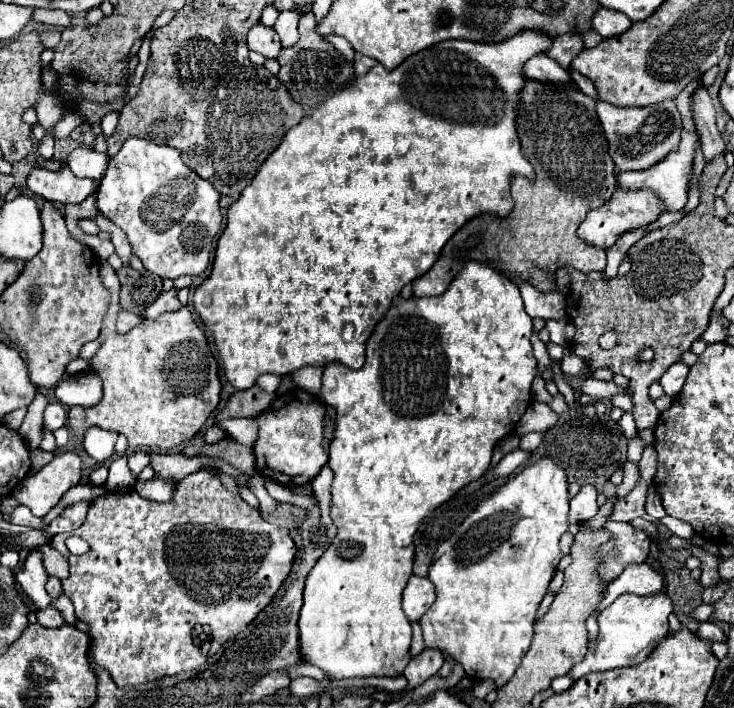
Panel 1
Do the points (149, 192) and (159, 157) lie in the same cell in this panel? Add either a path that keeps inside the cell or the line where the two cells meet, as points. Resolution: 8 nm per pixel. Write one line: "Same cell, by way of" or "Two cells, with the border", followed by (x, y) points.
Same cell, by way of (151, 168)

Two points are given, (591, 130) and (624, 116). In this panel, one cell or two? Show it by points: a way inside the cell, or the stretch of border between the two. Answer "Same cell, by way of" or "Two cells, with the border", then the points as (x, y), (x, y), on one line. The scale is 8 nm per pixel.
Two cells, with the border (597, 100), (596, 113), (600, 118), (600, 123), (602, 124), (604, 130), (608, 142), (609, 154), (612, 158), (612, 161), (614, 162), (616, 173)

